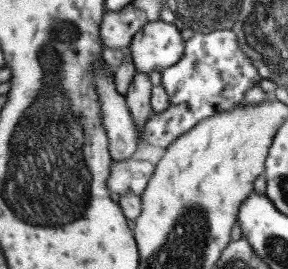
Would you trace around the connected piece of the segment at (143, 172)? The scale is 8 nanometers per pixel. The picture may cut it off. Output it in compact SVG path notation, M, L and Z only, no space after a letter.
M132 158L116 161L111 168L110 191L124 196L129 192L142 195L155 173L156 165Z

